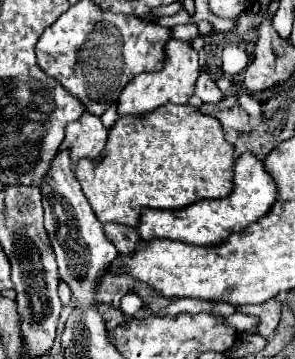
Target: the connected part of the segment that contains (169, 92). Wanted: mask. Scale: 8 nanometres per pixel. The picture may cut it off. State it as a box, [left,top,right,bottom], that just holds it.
[118,39,200,117]

